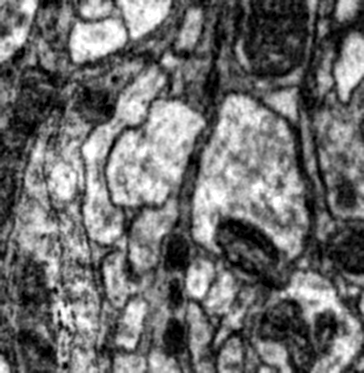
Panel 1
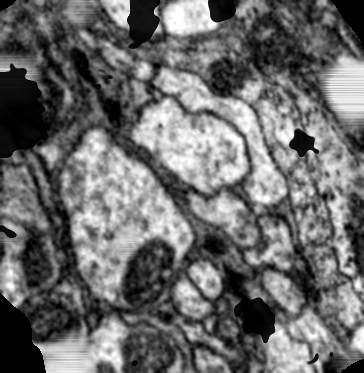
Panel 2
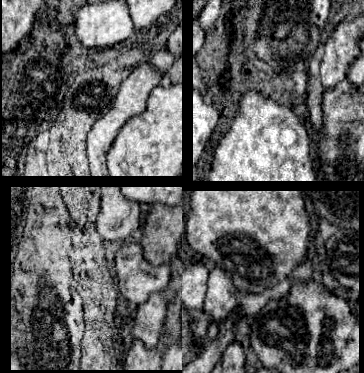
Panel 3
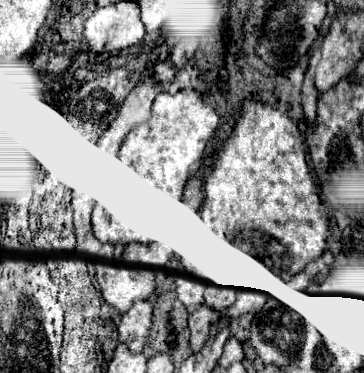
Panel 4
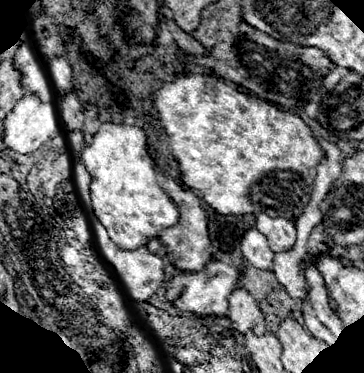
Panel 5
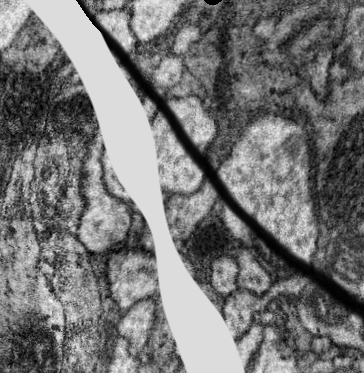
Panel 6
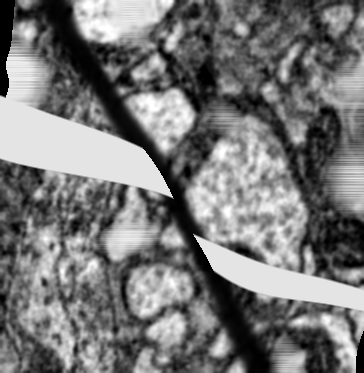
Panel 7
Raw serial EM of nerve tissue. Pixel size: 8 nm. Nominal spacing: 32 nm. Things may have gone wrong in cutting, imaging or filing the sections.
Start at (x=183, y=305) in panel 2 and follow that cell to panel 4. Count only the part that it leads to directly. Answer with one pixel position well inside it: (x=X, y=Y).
(x=221, y=295)

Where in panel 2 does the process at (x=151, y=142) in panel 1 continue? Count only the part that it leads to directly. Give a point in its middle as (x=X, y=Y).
(x=200, y=150)

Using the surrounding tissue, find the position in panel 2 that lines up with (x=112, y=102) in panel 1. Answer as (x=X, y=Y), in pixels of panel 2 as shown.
(x=208, y=80)

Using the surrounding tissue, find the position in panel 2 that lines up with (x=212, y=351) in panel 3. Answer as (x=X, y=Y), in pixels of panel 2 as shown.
(x=219, y=346)

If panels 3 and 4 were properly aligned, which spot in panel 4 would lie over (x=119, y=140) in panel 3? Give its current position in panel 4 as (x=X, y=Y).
(x=124, y=146)

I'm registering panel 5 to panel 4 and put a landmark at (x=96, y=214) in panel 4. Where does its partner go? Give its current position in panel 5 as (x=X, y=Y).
(x=111, y=237)

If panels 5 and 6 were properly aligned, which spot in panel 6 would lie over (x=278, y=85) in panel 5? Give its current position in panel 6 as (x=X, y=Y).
(x=335, y=190)

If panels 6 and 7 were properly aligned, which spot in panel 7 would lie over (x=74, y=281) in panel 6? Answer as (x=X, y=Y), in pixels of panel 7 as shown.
(x=89, y=292)

